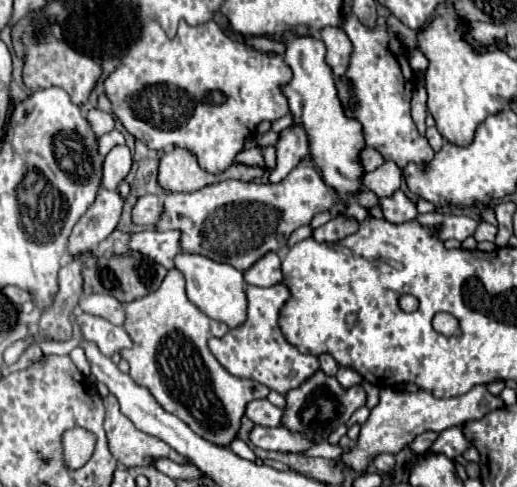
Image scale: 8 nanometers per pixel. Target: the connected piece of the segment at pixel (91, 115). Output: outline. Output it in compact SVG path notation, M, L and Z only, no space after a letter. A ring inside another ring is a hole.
M94 108L94 110L86 112L86 118L88 118L88 122L90 122L90 126L94 128L94 134L96 134L98 138L100 138L104 132L114 130L114 120L116 120L116 118L114 118L112 114L106 114L106 112Z

